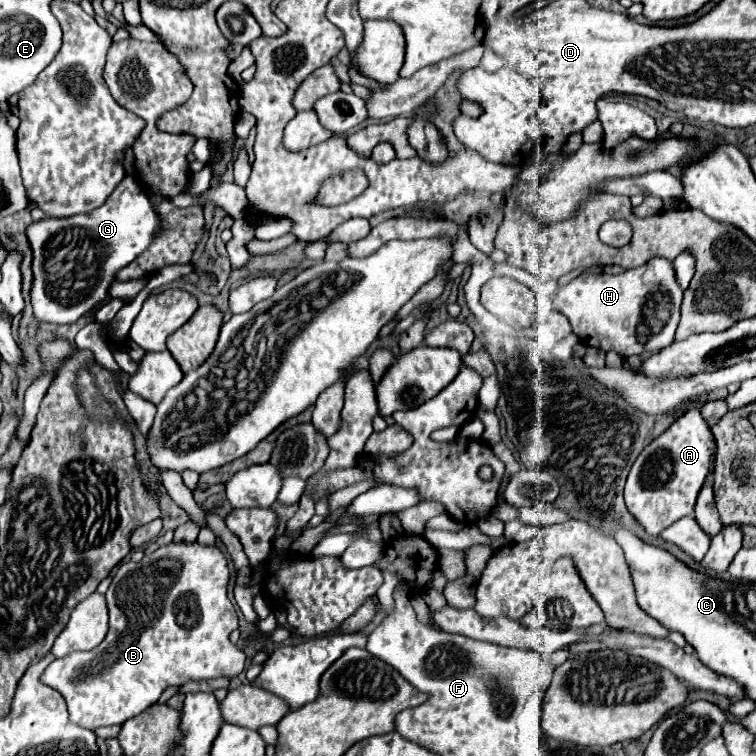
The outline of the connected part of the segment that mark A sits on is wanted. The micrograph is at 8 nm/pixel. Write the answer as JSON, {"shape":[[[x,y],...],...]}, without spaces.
{"shape":[[[688,409],[664,435],[654,439],[640,453],[630,469],[624,487],[624,499],[628,511],[636,517],[648,535],[658,535],[662,529],[694,511],[696,495],[708,475],[714,447],[714,437],[700,411]]]}

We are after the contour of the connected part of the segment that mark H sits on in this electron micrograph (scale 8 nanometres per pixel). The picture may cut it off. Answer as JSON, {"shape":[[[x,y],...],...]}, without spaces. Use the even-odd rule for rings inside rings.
{"shape":[[[652,257],[644,267],[626,269],[620,275],[606,275],[606,273],[590,273],[580,275],[572,279],[568,285],[558,289],[558,293],[552,299],[554,309],[564,313],[574,329],[574,333],[580,337],[582,343],[600,347],[602,351],[616,351],[622,357],[630,355],[648,355],[656,353],[664,347],[668,347],[674,341],[674,331],[678,327],[680,319],[680,303],[682,303],[682,287],[678,285],[676,271],[670,259],[664,257]],[[664,291],[670,295],[672,301],[672,317],[658,333],[642,335],[642,307],[646,303],[646,295]]]}

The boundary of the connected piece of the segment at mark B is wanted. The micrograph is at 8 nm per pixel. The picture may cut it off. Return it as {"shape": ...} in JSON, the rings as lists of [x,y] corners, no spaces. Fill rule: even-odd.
{"shape":[[[172,541],[154,553],[144,555],[138,563],[120,563],[106,591],[110,629],[100,647],[54,659],[40,675],[40,681],[64,697],[72,723],[96,729],[104,725],[120,725],[126,719],[136,717],[156,703],[168,685],[184,685],[192,679],[198,681],[222,675],[236,677],[244,669],[246,655],[228,639],[228,635],[238,627],[236,609],[228,599],[228,583],[230,569],[222,551],[200,543]]]}

